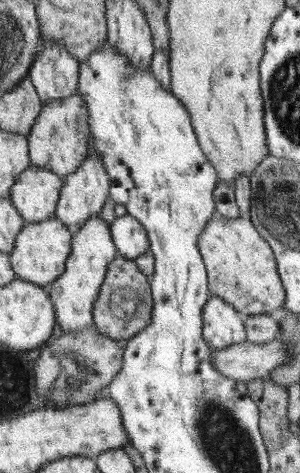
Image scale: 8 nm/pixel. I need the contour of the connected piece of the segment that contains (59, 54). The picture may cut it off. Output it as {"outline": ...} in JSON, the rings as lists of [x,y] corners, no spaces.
{"outline":[[[44,41],[27,78],[33,81],[43,103],[78,92],[80,60],[59,41]]]}

